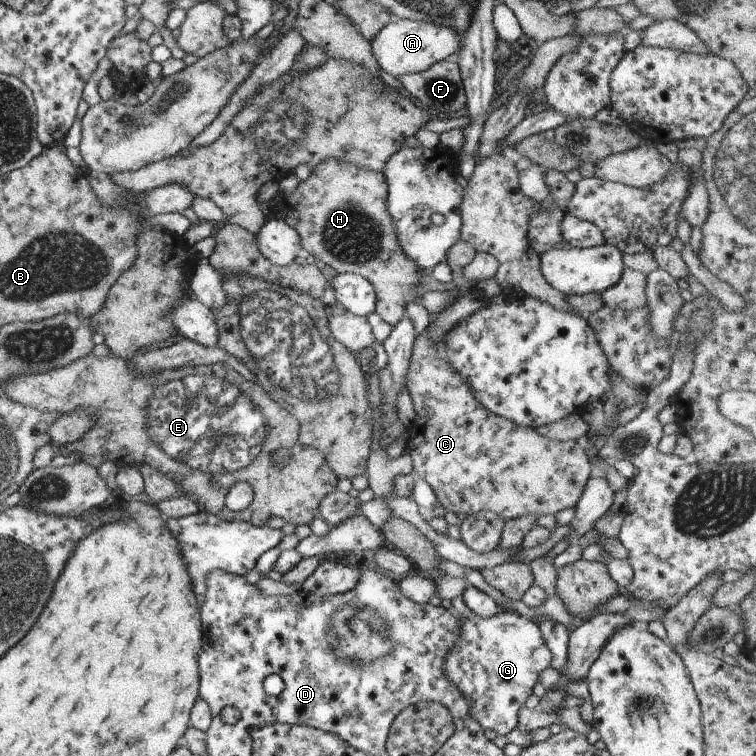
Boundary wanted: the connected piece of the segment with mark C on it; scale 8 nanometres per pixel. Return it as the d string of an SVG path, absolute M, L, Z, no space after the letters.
M429 328L425 329L414 338L413 346L411 349L411 356L409 356L409 370L407 370L407 392L413 405L415 420L411 421L409 430L407 431L408 438L404 443L405 454L409 455L412 464L412 473L414 476L421 477L433 490L437 502L447 511L454 514L475 514L480 511L493 512L497 514L499 518L504 521L510 518L517 518L517 516L525 516L525 514L537 514L537 517L545 514L557 514L560 510L567 508L575 508L585 482L589 476L589 453L587 453L581 441L554 441L541 436L536 429L523 428L523 426L514 425L513 422L505 420L500 416L489 414L475 398L473 398L472 390L469 390L469 386L465 380L459 378L459 374L453 374L452 370L449 370L449 358L447 358L447 350L445 350L445 336L444 333L441 338L429 338Z

